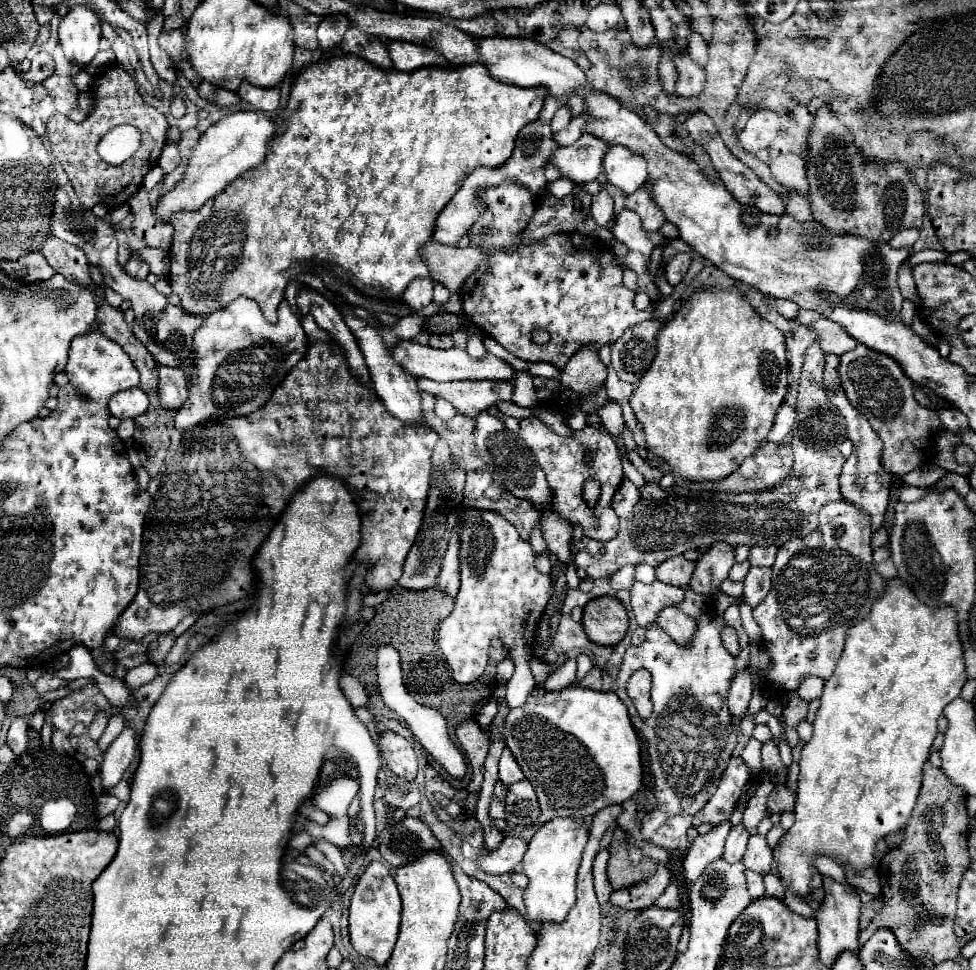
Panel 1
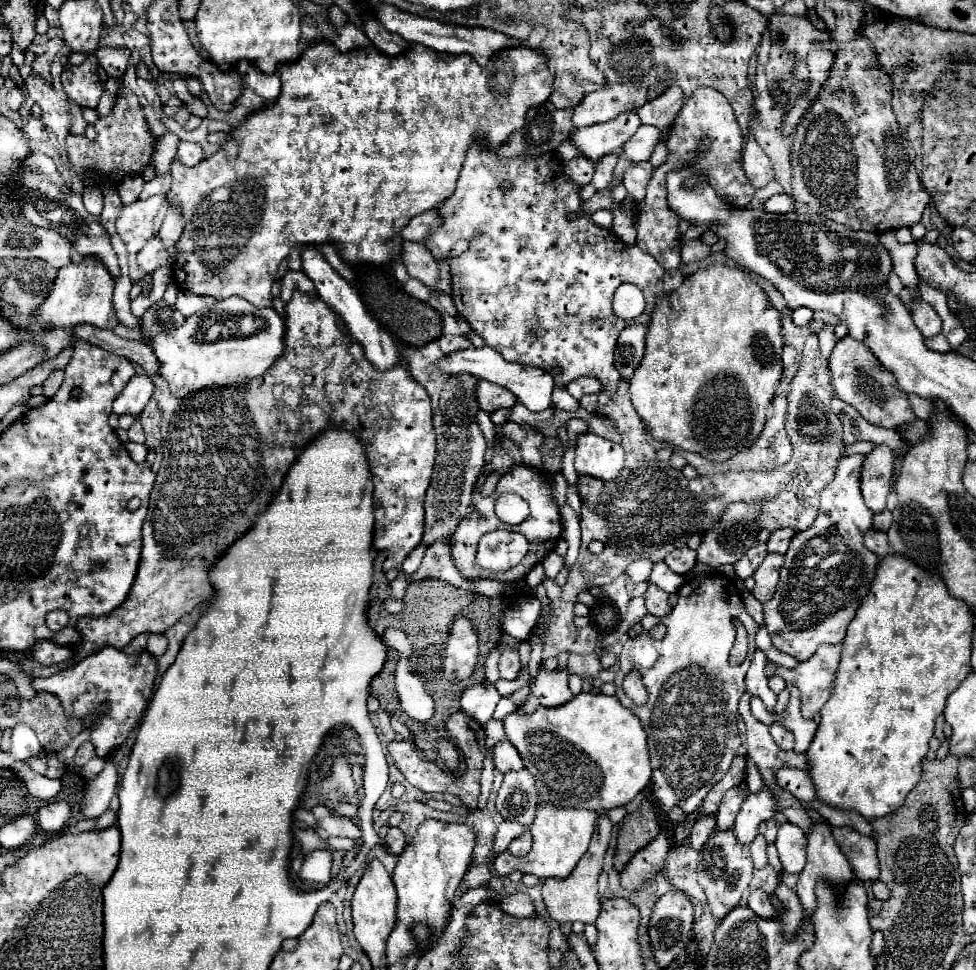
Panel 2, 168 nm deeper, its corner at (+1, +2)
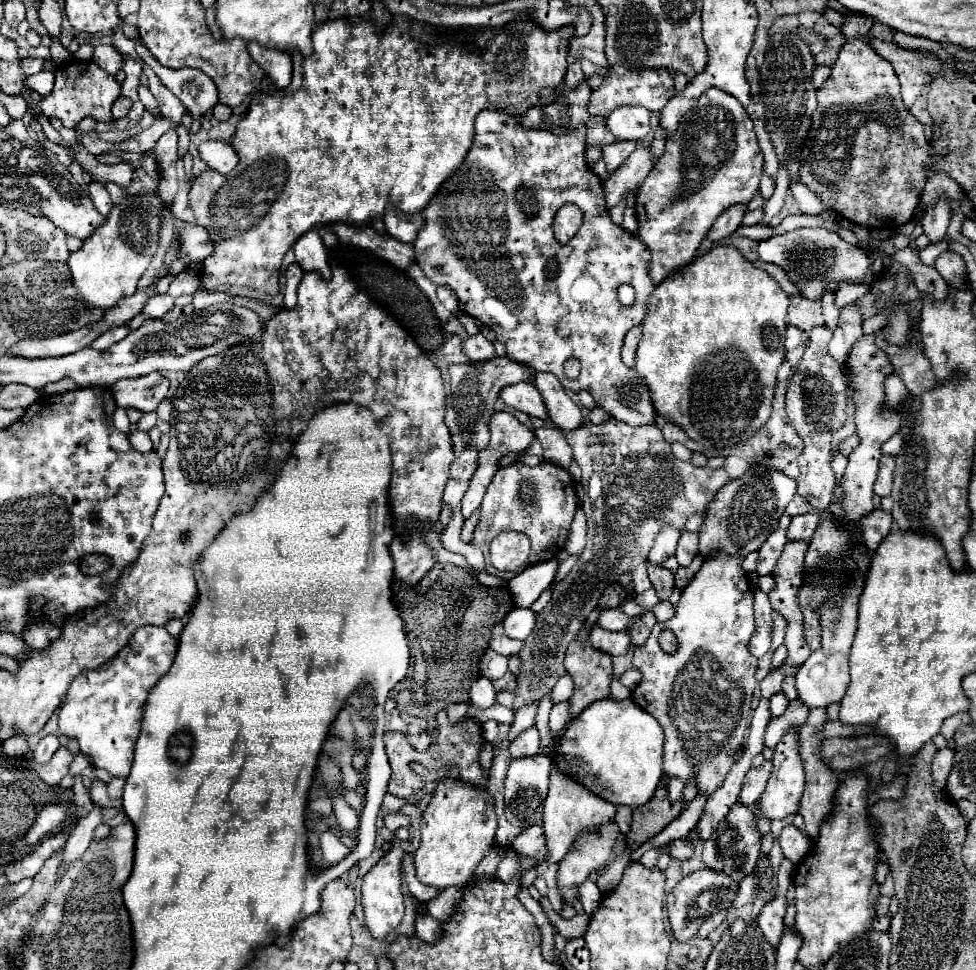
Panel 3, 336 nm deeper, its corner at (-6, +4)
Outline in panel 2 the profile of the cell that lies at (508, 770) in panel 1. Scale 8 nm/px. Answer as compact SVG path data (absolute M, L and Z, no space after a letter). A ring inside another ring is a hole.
M502 740L494 746L494 764L502 774L510 772L510 770L524 768L524 762L522 762L520 754L514 748L514 744L510 744L510 740Z

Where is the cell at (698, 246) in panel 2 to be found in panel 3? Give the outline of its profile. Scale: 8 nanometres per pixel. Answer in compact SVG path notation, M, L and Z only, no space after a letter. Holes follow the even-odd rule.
M735 204L727 210L723 210L719 214L719 218L715 220L715 224L711 226L711 230L707 232L707 238L717 244L721 238L727 238L731 236L737 226L741 226L741 220L743 220L743 214L745 214L745 204Z

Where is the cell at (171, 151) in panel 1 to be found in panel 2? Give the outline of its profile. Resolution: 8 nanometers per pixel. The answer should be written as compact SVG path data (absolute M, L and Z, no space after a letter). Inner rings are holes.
M180 142L176 158L178 158L182 164L186 164L186 166L196 166L198 162L206 160L206 154L204 154L204 150L202 150L198 144L192 144L192 142Z

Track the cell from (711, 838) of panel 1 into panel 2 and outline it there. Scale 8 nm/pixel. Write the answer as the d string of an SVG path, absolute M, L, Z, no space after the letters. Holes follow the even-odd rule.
M740 784L730 788L730 792L726 792L726 796L722 798L722 804L718 808L718 826L716 826L716 830L732 828L732 824L736 820L736 814L738 814L738 808L742 806L746 796L748 796L748 790L742 790Z

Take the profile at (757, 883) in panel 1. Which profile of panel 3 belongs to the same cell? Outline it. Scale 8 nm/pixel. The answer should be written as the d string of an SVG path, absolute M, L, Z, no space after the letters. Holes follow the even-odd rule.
M777 892L775 900L767 902L765 908L761 910L761 914L757 916L757 924L761 928L761 932L765 934L767 942L773 942L773 946L779 944L779 938L783 934L783 916L787 910L787 898L783 892Z

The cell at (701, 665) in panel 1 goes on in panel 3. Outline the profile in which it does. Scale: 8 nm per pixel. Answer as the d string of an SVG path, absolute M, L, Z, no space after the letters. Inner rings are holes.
M725 554L707 558L681 592L675 616L667 622L657 622L647 642L633 650L633 668L641 672L641 682L631 690L631 700L655 716L665 732L663 774L667 778L681 778L685 784L695 782L697 794L705 798L711 798L723 784L727 772L735 764L735 754L745 744L751 696L757 682L755 672L759 660L749 652L749 640L755 634L753 590L747 582L747 574L741 570L741 560L743 558ZM663 628L673 630L677 636L675 654L667 654L659 648L657 636Z

